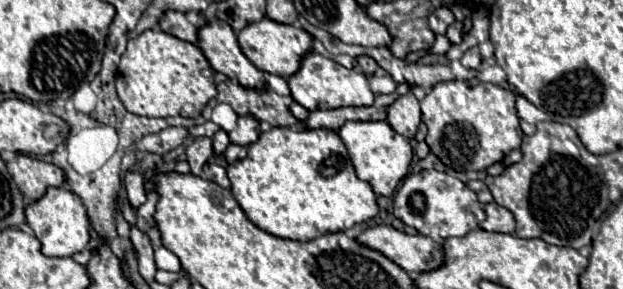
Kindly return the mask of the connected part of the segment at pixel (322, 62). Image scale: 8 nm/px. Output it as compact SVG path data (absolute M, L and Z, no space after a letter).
M310 52L304 56L300 70L288 78L288 86L290 86L292 98L310 112L342 108L342 106L372 106L374 104L374 94L372 94L364 74L360 74L356 70L348 70L348 68L336 64L334 60L324 58L316 52Z

